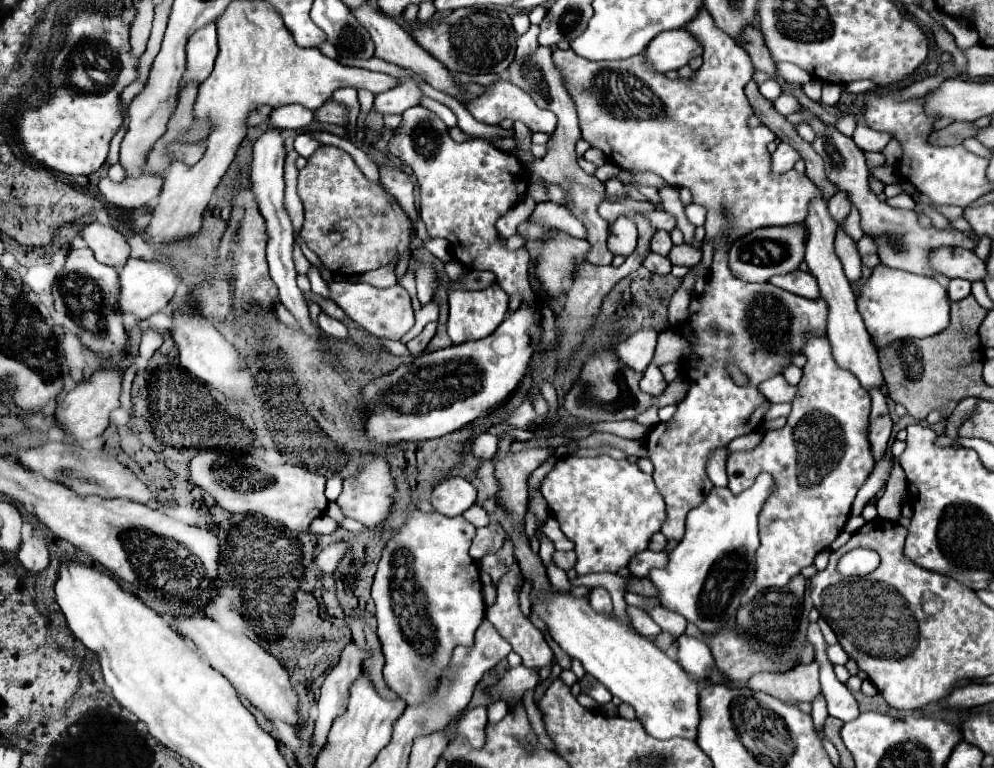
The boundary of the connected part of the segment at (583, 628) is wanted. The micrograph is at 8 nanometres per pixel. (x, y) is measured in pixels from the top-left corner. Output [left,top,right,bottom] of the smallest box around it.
[531,591,701,741]

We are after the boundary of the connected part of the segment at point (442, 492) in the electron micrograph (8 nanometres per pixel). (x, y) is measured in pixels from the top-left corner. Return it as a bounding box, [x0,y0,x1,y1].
[431,477,477,517]

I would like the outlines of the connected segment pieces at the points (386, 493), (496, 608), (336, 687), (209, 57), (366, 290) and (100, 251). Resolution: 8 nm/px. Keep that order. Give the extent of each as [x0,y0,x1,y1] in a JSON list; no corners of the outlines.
[[337,455,397,529],[487,561,553,669],[313,641,369,751],[181,21,219,85],[329,281,415,339],[83,223,129,267]]

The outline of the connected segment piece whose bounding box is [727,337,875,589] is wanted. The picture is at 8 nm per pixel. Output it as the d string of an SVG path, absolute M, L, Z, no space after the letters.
M825 337L809 339L805 343L803 355L807 357L807 365L803 369L805 375L803 381L799 383L799 393L793 401L793 411L785 427L779 431L765 433L757 449L745 453L733 453L727 459L729 489L733 493L749 489L755 477L763 471L771 473L773 479L777 481L777 489L771 493L759 517L761 547L757 549L755 583L763 589L785 587L789 579L795 577L803 567L813 565L813 559L819 551L823 551L837 539L837 535L843 531L845 521L849 519L851 503L859 487L865 483L875 465L871 445L867 439L869 411L871 411L869 393L865 393L865 389L861 387L857 377L853 377L853 373L837 367L829 349L829 341Z

